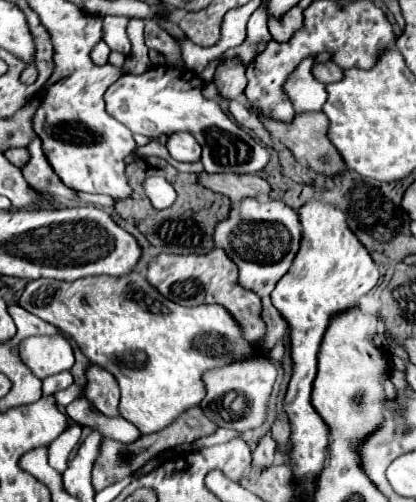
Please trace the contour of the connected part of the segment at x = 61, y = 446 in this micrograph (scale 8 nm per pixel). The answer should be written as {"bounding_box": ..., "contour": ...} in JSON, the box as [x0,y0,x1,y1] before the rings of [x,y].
{"bounding_box":[49,425,81,471],"contour":[[[73,425],[69,429],[65,429],[51,445],[49,445],[49,465],[55,471],[65,471],[67,469],[67,461],[69,455],[73,451],[73,447],[79,443],[81,437],[81,425]]]}

